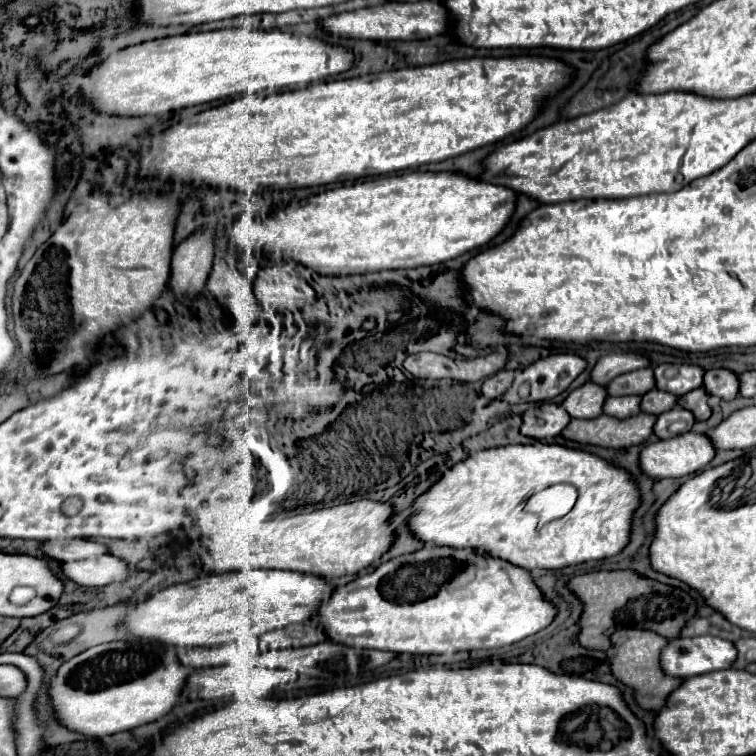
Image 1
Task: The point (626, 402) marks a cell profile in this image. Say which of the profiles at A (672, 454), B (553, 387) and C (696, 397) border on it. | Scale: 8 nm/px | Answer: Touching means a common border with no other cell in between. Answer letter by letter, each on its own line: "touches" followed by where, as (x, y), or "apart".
A: apart
B: apart
C: apart

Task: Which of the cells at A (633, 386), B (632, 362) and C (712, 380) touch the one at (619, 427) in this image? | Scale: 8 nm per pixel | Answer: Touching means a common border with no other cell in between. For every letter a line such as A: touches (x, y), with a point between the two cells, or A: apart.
A: apart
B: apart
C: apart

